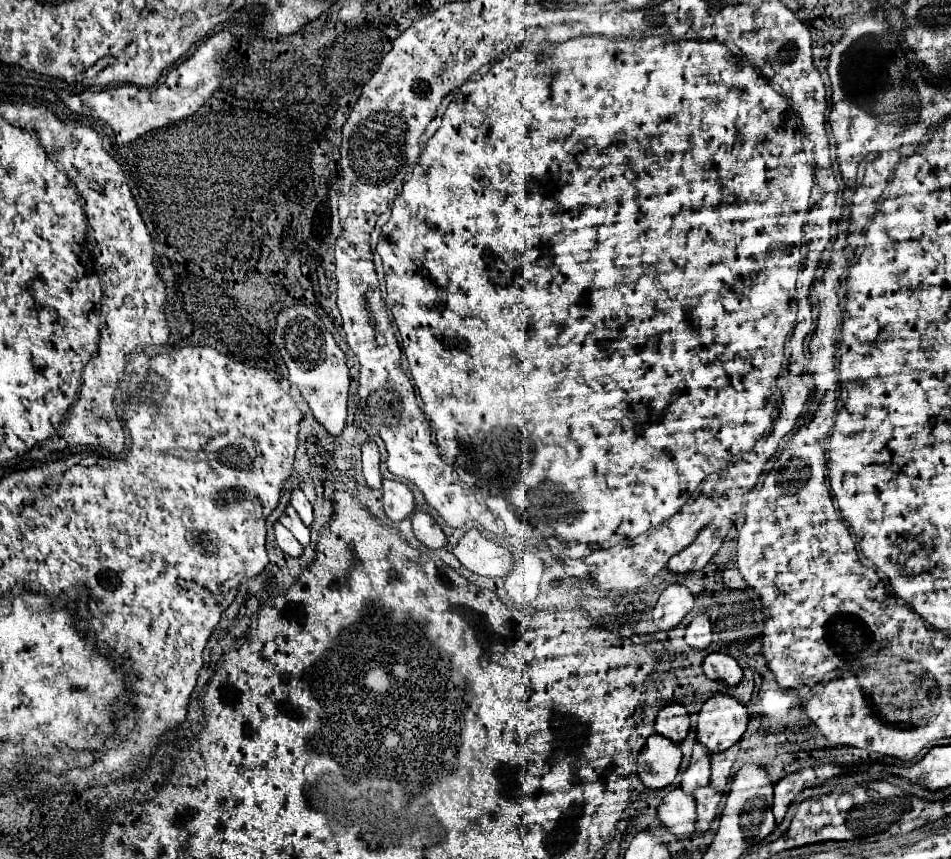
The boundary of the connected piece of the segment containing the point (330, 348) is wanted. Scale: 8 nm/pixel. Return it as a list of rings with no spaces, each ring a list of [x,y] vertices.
[[[307,306],[285,308],[277,316],[275,344],[289,368],[289,380],[299,386],[315,420],[331,436],[339,436],[347,424],[349,368],[345,364],[345,354],[333,340],[333,336],[325,330],[321,318]]]

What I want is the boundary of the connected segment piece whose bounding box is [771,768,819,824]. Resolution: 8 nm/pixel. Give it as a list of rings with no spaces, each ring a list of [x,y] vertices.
[[[803,768],[787,778],[783,778],[779,784],[775,784],[775,800],[773,800],[773,814],[775,814],[775,820],[777,824],[783,822],[785,814],[787,814],[787,808],[791,802],[795,802],[797,794],[803,792],[805,788],[811,788],[811,786],[817,786],[819,784],[819,776],[817,776],[817,770],[815,768]]]

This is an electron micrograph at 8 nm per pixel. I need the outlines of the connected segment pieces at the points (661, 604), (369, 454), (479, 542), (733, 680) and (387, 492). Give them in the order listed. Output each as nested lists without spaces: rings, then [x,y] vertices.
[[[681,584],[667,586],[661,592],[657,606],[653,608],[653,620],[657,630],[677,628],[683,622],[683,618],[693,610],[693,604],[695,604],[695,598],[687,590],[687,586],[681,586]]]
[[[375,442],[363,444],[363,474],[367,484],[373,490],[381,488],[381,472],[379,472],[379,448]]]
[[[475,528],[459,540],[453,554],[467,570],[489,578],[503,576],[511,568],[511,554],[505,548],[481,536],[481,532]]]
[[[721,652],[707,654],[707,658],[703,662],[703,672],[707,678],[721,680],[729,686],[737,686],[743,678],[743,670],[737,664],[737,660],[731,658],[729,654],[721,654]]]
[[[383,480],[383,506],[391,522],[405,520],[415,506],[413,492],[399,480]]]

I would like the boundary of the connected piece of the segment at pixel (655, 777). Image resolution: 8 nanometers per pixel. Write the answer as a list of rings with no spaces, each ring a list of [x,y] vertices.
[[[653,734],[639,752],[637,774],[645,788],[661,790],[675,780],[679,764],[681,764],[679,746],[659,734]]]

